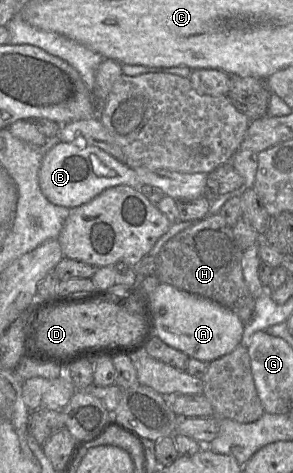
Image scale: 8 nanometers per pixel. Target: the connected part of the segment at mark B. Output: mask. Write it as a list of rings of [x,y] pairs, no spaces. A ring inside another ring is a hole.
[[[65,142],[57,143],[44,156],[38,177],[41,191],[48,201],[69,209],[88,203],[111,187],[127,185],[139,189],[143,185],[133,168],[118,161],[99,147],[86,143],[82,143],[82,145]],[[91,154],[95,154],[106,166],[108,169],[106,176],[97,176],[94,173],[90,161]]]

